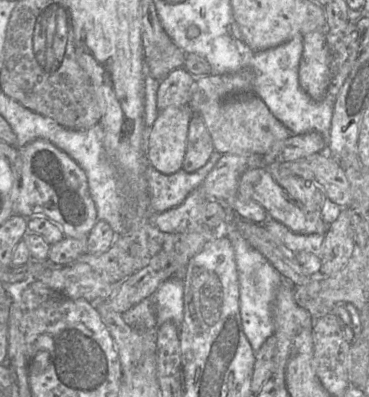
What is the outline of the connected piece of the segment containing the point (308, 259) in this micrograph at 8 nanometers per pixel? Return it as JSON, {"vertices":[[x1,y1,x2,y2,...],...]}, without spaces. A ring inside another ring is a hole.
{"vertices":[[268,218,262,225,293,253,305,273,309,275,319,274,325,235,298,234,272,218]]}

